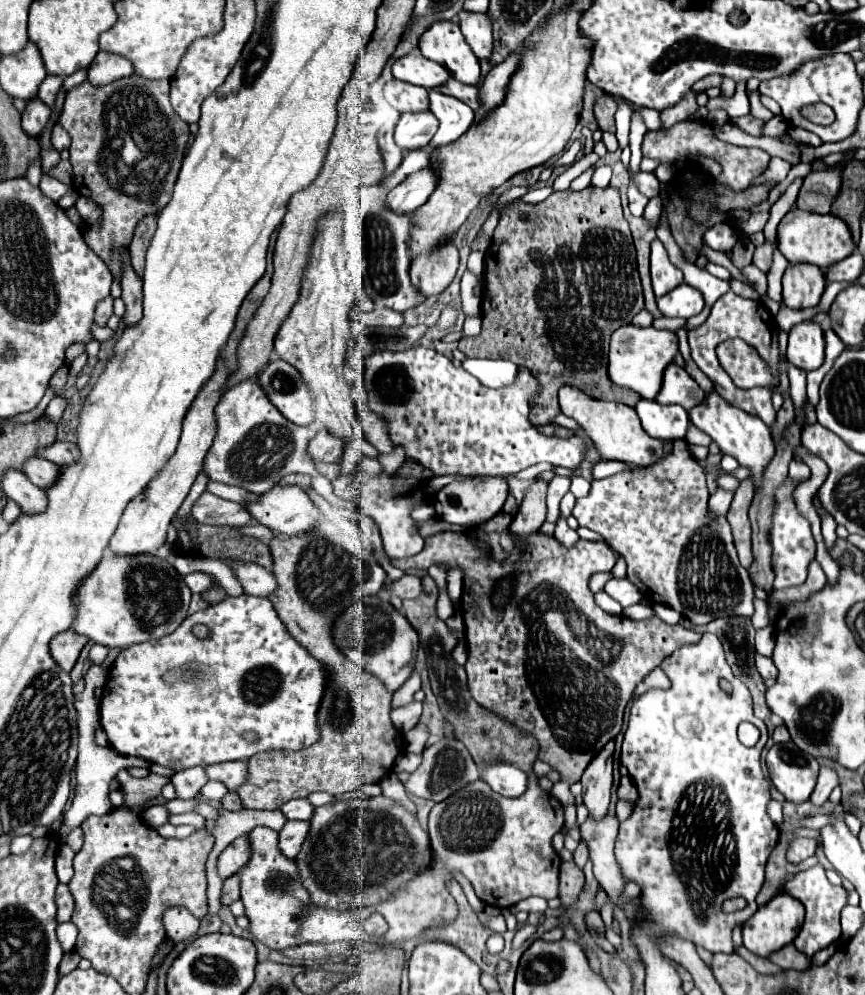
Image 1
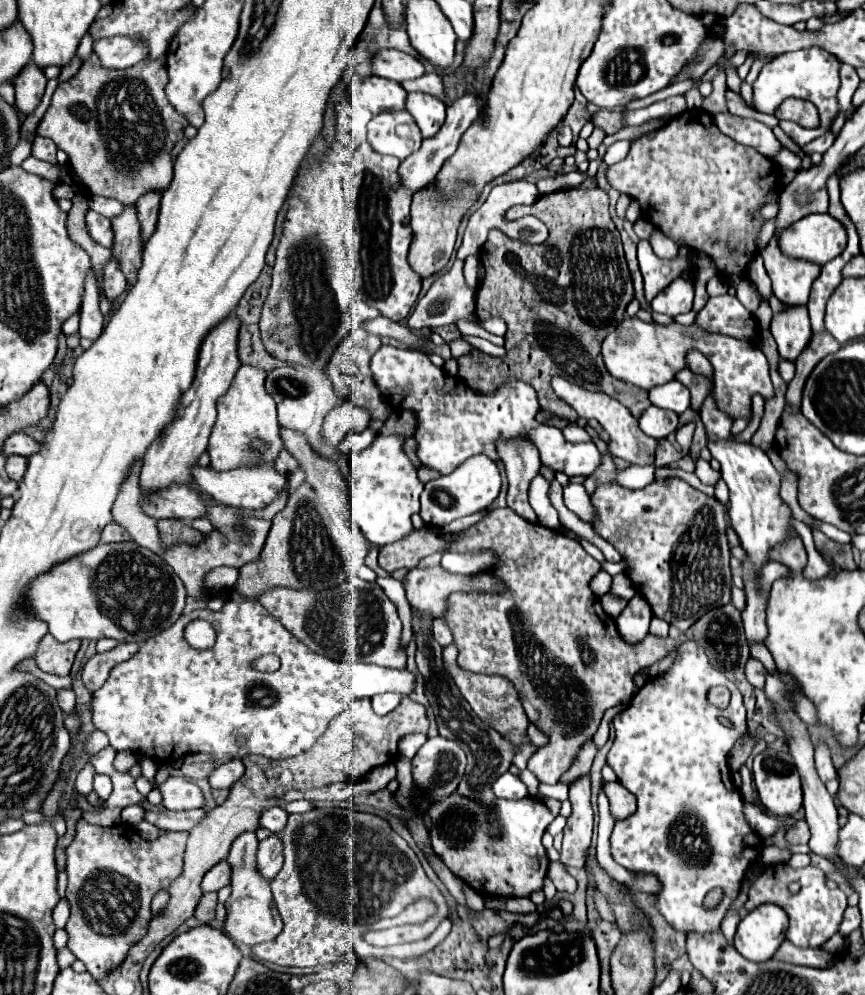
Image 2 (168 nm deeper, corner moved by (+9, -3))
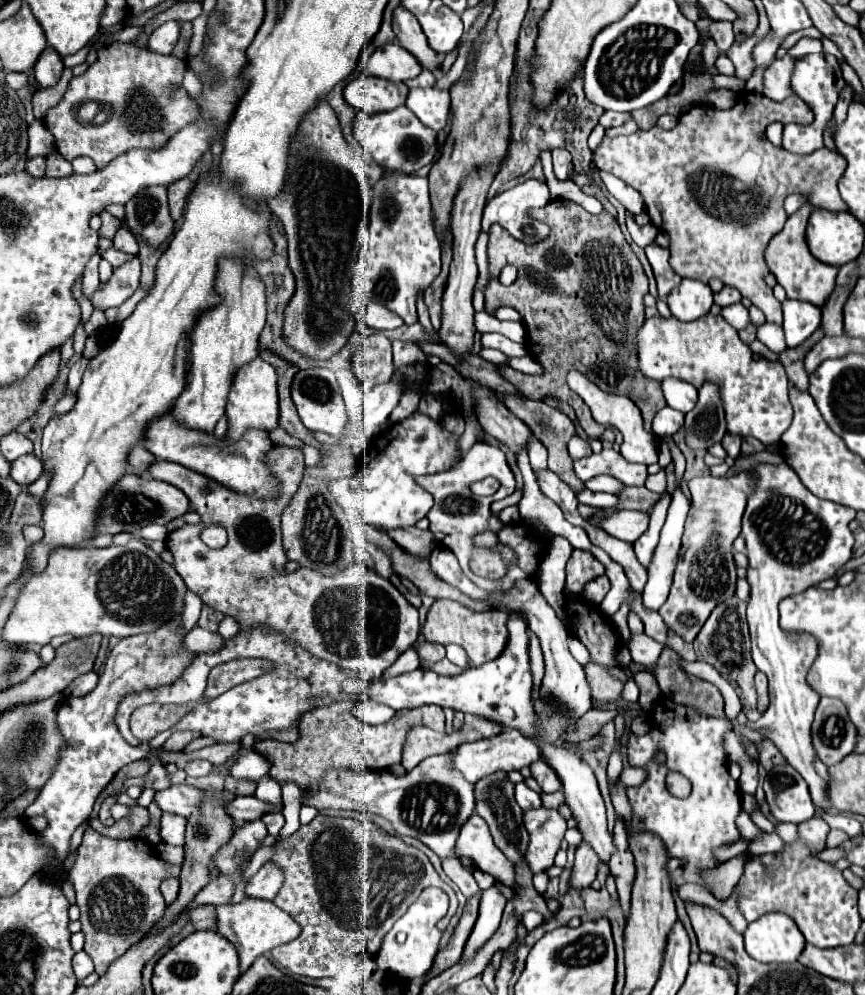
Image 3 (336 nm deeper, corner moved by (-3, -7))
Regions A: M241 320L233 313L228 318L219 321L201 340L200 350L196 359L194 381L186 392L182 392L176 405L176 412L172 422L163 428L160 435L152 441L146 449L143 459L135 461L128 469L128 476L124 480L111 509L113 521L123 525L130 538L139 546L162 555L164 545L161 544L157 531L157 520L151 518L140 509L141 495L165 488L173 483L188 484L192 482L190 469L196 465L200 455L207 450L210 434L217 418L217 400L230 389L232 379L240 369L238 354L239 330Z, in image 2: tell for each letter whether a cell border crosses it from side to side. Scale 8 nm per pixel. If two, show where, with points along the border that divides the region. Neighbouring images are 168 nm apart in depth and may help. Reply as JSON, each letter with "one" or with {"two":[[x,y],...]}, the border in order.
{"A":{"two":[[143,459],[138,479],[142,493]]}}

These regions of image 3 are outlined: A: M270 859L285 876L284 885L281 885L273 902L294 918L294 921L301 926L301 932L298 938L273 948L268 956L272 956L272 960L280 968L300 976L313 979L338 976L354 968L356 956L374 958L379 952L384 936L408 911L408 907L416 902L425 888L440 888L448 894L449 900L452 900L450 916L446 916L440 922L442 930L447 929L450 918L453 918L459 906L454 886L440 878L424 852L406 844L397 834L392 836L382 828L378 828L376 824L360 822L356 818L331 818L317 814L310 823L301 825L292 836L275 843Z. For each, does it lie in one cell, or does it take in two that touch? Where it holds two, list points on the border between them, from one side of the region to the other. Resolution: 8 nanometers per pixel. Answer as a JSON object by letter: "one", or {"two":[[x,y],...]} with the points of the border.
{"A":"one"}

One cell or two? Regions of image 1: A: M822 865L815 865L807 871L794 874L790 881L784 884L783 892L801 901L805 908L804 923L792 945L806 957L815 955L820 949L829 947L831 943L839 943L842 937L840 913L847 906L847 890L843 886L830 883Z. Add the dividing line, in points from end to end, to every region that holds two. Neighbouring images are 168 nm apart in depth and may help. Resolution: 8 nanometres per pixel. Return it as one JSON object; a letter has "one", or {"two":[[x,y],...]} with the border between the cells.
{"A":"one"}

